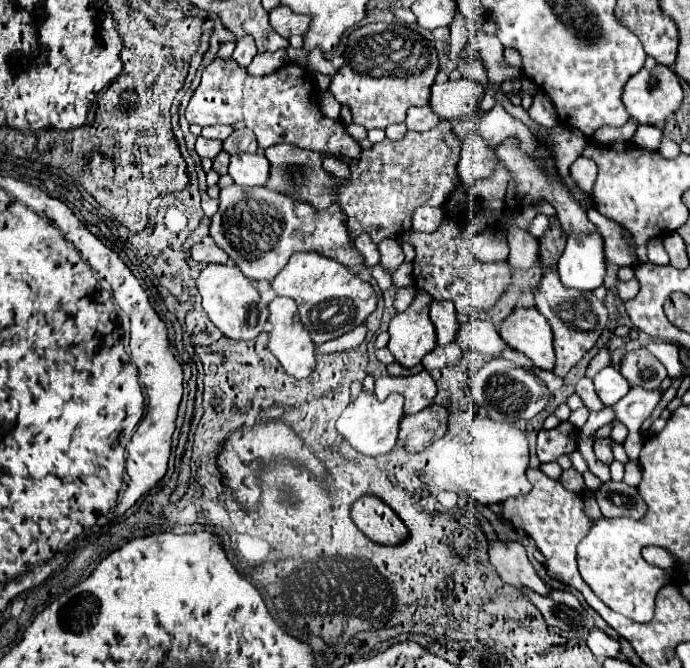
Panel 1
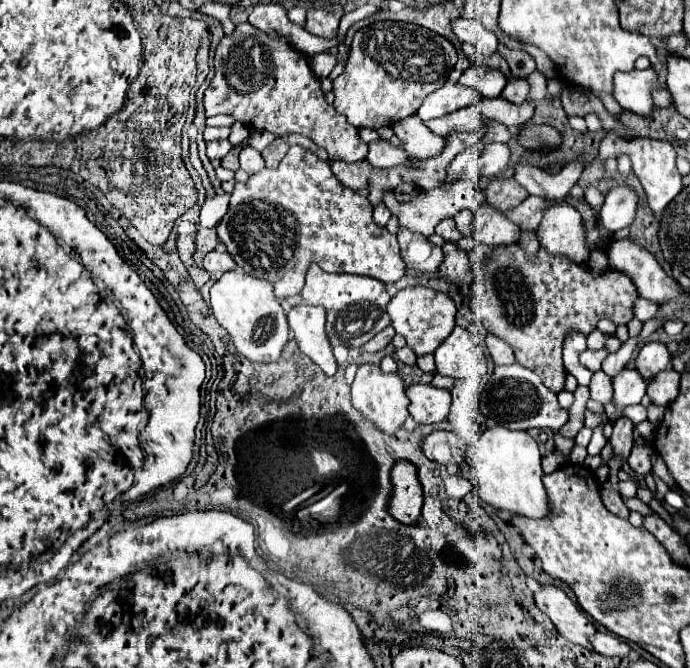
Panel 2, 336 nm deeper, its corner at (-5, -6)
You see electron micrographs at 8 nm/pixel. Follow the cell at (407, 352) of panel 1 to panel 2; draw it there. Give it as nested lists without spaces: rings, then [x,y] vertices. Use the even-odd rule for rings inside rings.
[[[409,286],[399,290],[389,306],[387,306],[387,314],[391,316],[391,324],[395,328],[397,334],[401,334],[407,340],[407,346],[417,354],[433,354],[437,350],[437,346],[451,334],[453,326],[455,326],[455,304],[453,300],[443,294],[443,292],[435,292],[431,288],[425,286]]]

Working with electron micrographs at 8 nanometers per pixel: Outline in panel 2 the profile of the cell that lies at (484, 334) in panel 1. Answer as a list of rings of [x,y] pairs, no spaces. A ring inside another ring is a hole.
[[[487,334],[487,350],[495,364],[513,364],[515,362],[515,354],[513,354],[511,346],[497,336]]]

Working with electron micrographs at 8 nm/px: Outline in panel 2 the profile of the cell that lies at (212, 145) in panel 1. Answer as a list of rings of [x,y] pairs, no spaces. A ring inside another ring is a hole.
[[[217,140],[217,142],[207,142],[207,156],[209,160],[221,160],[229,150],[231,150],[229,140]]]

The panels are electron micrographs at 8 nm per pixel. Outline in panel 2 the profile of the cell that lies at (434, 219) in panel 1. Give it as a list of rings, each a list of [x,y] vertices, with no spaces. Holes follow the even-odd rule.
[[[451,218],[441,220],[441,222],[435,226],[435,234],[439,234],[439,236],[445,238],[445,240],[451,240],[451,242],[457,242],[459,238],[463,238],[463,236],[459,234],[459,230],[455,230],[455,222],[453,222]]]

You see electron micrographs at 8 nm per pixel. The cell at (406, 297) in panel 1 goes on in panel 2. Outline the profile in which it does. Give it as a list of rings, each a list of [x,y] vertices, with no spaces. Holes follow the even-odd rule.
[[[387,326],[387,328],[381,330],[379,334],[375,334],[363,348],[365,348],[365,352],[379,352],[379,350],[383,350],[383,348],[391,342],[393,336],[395,336],[393,326]]]

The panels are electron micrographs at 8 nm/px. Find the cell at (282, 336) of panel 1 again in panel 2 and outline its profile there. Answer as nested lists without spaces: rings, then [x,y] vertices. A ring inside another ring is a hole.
[[[299,304],[289,310],[287,320],[301,352],[309,356],[313,364],[317,364],[327,376],[333,376],[337,370],[337,362],[325,334],[325,310],[321,306],[315,308]]]

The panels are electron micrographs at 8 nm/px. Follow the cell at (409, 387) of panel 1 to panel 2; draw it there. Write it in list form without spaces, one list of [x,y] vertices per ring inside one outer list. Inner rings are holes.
[[[413,384],[407,388],[407,398],[411,400],[409,412],[419,424],[435,424],[445,420],[449,414],[449,390],[433,388],[431,384]]]

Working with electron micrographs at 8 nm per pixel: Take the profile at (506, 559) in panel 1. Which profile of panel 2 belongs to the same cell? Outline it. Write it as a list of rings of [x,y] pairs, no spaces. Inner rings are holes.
[[[541,586],[539,592],[533,594],[537,608],[551,618],[557,632],[565,636],[573,644],[581,644],[591,648],[589,636],[595,634],[595,624],[587,618],[585,612],[557,586]]]

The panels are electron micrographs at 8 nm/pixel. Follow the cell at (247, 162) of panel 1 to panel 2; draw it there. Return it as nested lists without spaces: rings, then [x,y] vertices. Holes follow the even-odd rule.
[[[249,146],[241,150],[239,162],[241,162],[241,170],[245,170],[247,174],[255,174],[255,172],[259,172],[259,170],[265,168],[263,156],[255,148],[249,148]]]

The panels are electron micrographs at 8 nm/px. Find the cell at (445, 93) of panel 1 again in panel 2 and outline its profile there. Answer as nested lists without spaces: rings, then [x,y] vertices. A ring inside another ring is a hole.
[[[473,64],[469,70],[461,74],[459,84],[477,90],[479,98],[499,98],[507,84],[507,78],[495,68]]]

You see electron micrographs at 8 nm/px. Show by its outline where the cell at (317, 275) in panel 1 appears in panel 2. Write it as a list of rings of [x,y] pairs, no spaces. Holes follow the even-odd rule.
[[[311,264],[307,270],[305,286],[301,290],[301,298],[309,306],[323,306],[327,310],[327,338],[331,346],[363,346],[379,330],[391,324],[387,314],[391,296],[387,294],[383,282],[369,276],[329,274],[323,272],[317,264]]]

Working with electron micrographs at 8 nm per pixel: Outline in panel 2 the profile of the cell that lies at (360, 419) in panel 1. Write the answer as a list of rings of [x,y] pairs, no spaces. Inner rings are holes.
[[[363,364],[363,368],[357,368],[355,380],[351,384],[353,408],[359,410],[363,414],[363,418],[367,418],[371,424],[375,424],[383,434],[395,436],[397,430],[403,428],[405,420],[409,418],[409,402],[405,396],[403,380],[399,378],[397,372],[383,374],[381,370],[379,372],[369,372],[369,370],[375,370],[373,364]],[[359,370],[363,370],[363,372],[359,372]]]

